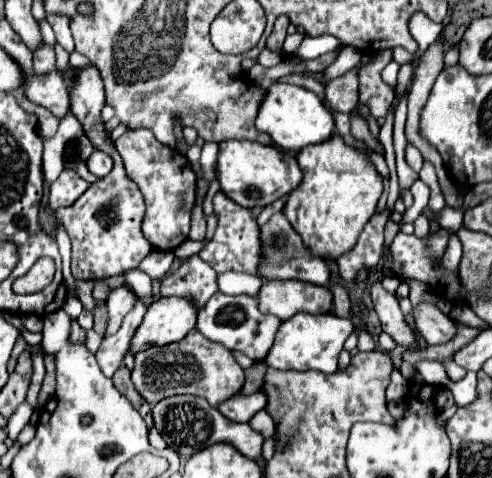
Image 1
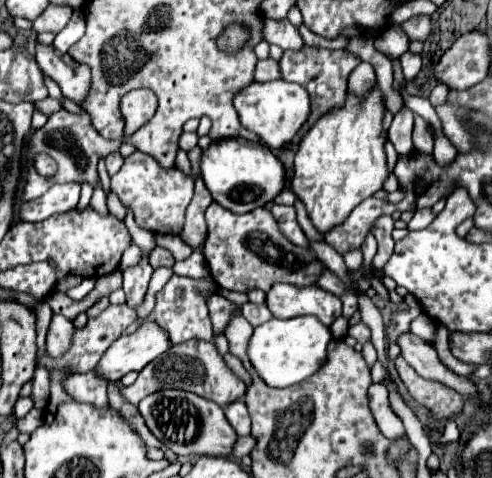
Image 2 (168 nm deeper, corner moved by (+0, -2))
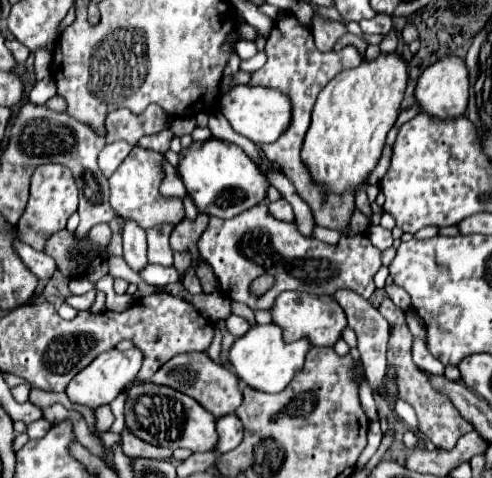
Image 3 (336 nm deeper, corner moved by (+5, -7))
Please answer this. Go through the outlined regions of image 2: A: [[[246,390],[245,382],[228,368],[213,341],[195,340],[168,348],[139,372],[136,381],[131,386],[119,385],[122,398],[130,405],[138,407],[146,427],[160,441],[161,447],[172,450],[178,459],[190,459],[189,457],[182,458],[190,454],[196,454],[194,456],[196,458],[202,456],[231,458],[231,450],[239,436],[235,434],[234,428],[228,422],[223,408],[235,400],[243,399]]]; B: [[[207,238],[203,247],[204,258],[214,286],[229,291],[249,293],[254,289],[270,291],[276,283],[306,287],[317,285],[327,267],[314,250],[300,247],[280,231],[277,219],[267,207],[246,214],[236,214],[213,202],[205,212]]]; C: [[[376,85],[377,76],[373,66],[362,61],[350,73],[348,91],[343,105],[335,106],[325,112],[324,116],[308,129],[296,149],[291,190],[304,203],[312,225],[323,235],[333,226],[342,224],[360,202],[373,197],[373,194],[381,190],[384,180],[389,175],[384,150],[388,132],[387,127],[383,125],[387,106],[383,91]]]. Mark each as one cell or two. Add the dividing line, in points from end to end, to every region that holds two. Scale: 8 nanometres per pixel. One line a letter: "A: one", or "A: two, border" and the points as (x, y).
A: two, border (137, 406), (150, 392), (178, 388), (197, 393), (222, 408)
B: one
C: two, border (375, 87), (371, 87), (361, 94), (348, 91)

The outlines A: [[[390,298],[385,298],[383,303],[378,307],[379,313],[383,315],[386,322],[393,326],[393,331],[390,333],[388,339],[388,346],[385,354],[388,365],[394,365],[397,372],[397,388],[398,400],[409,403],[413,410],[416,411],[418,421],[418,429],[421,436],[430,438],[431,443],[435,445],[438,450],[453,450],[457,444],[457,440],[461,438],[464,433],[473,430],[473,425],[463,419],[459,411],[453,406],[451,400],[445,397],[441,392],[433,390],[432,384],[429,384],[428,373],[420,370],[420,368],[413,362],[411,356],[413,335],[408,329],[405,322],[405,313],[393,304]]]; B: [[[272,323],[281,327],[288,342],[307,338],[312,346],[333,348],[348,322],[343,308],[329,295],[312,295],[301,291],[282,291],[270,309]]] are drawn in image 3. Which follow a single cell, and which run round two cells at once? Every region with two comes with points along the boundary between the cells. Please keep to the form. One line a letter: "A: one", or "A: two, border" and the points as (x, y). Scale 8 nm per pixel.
A: one
B: one

